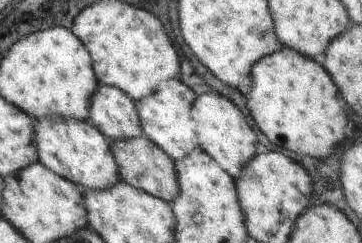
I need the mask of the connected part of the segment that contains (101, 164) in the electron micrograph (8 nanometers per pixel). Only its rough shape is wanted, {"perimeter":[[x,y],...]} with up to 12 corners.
{"perimeter":[[88,120],[34,127],[40,164],[82,189],[121,181]]}

